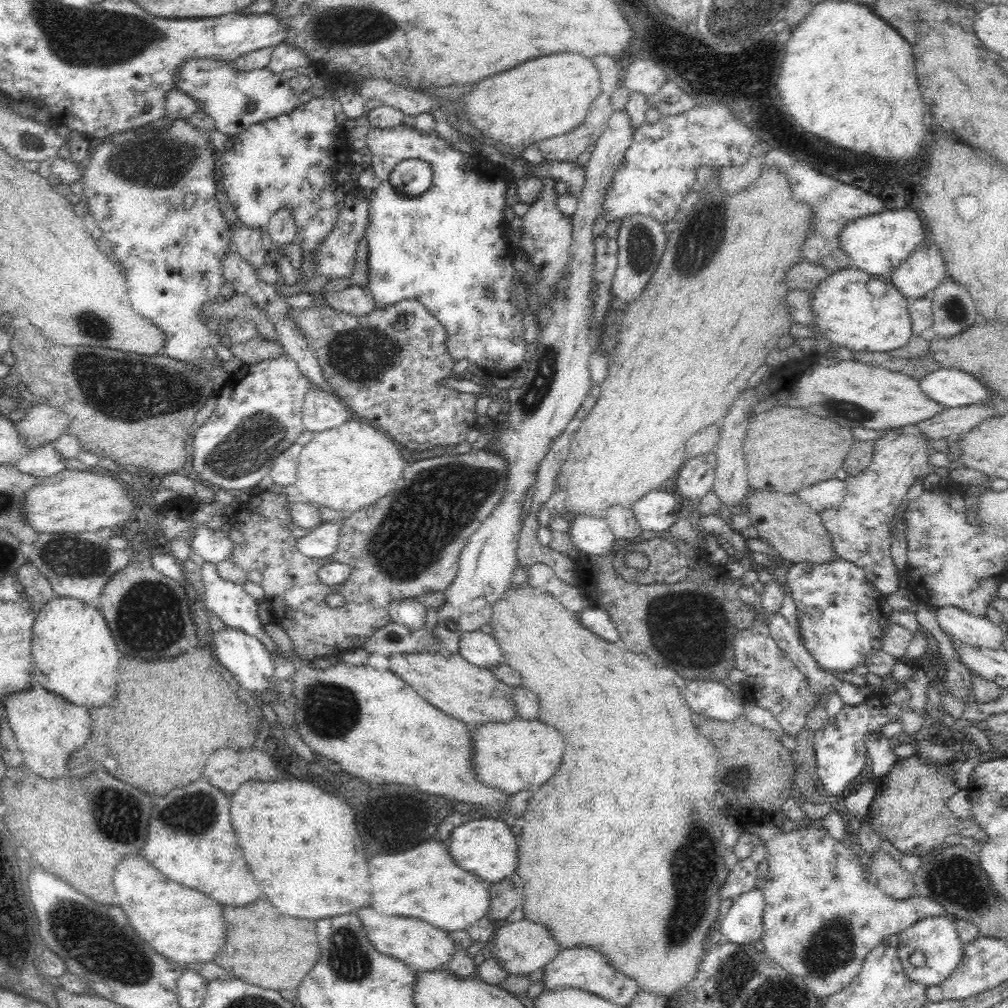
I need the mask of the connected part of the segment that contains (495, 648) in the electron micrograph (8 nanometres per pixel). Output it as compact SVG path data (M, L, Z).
M480 630L464 633L458 642L458 654L474 666L491 669L504 663L503 652L493 635Z

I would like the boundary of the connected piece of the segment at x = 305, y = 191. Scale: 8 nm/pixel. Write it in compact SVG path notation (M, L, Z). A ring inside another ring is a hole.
M328 94L327 98L312 98L308 104L301 104L290 114L252 125L243 133L228 137L224 149L215 151L216 158L222 163L220 175L228 202L234 207L241 224L264 229L273 212L279 208L287 208L292 213L296 223L294 241L302 248L304 272L310 277L316 275L316 271L308 254L332 230L340 210L344 208L344 196L354 188L350 171L355 162L351 157L353 150L346 142L346 129L335 120L337 105L334 94Z

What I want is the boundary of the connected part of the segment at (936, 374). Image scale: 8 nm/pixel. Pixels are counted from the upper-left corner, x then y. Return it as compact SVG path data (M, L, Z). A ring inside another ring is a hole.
M949 366L925 374L919 385L926 397L946 409L990 402L993 398L976 377Z

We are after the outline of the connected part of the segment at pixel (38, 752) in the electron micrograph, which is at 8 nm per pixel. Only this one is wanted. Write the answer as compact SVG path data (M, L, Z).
M35 685L6 697L7 720L15 734L23 764L30 772L52 781L67 776L67 760L90 740L90 716L82 706L73 705L60 695Z

